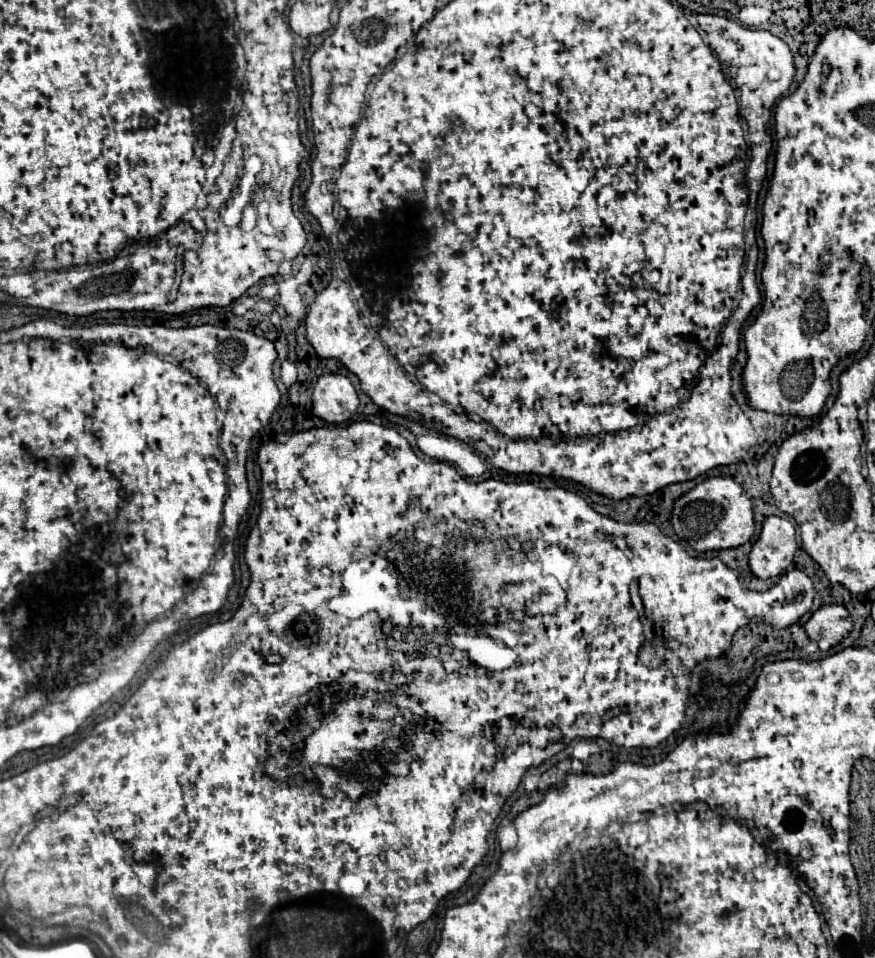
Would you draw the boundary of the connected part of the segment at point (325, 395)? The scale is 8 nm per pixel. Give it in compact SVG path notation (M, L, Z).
M319 376L313 388L313 414L331 424L347 422L359 406L357 390L347 376Z

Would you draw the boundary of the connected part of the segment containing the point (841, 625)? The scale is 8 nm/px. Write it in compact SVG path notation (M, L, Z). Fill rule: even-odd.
M841 604L821 606L805 624L805 632L819 650L827 652L831 646L841 642L853 628L851 616Z

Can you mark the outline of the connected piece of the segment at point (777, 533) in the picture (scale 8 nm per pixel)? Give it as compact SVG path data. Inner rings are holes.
M767 516L761 536L749 552L749 568L757 578L775 578L793 562L795 550L793 524L781 516Z

